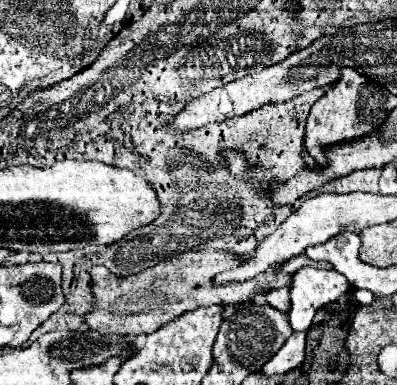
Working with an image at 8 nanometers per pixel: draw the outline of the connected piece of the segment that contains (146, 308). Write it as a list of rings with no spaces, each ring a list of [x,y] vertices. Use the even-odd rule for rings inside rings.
[[[182,252],[168,260],[160,260],[156,266],[146,268],[138,274],[130,276],[116,276],[104,266],[96,266],[92,272],[92,296],[94,296],[94,310],[86,312],[82,318],[86,326],[100,334],[124,334],[124,336],[138,336],[138,334],[150,334],[154,328],[160,328],[166,324],[166,320],[174,320],[174,316],[180,316],[188,308],[198,308],[204,304],[224,304],[238,308],[240,304],[246,304],[252,300],[254,294],[278,288],[278,286],[290,286],[292,274],[302,266],[314,266],[314,268],[330,268],[330,264],[314,262],[308,256],[296,256],[288,262],[284,262],[284,268],[280,270],[267,270],[256,278],[242,282],[242,284],[230,284],[222,288],[214,288],[210,284],[210,278],[216,274],[230,270],[238,266],[242,260],[234,252]]]

